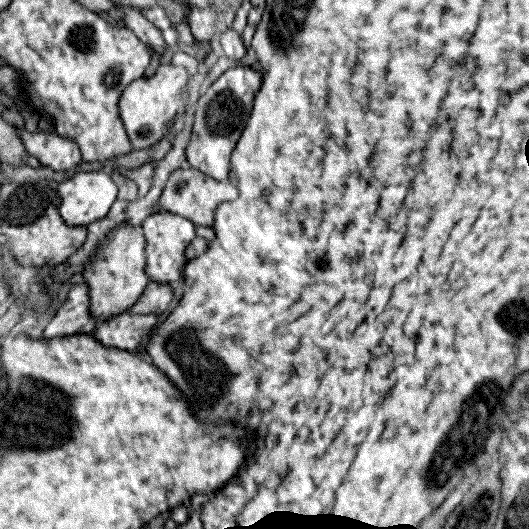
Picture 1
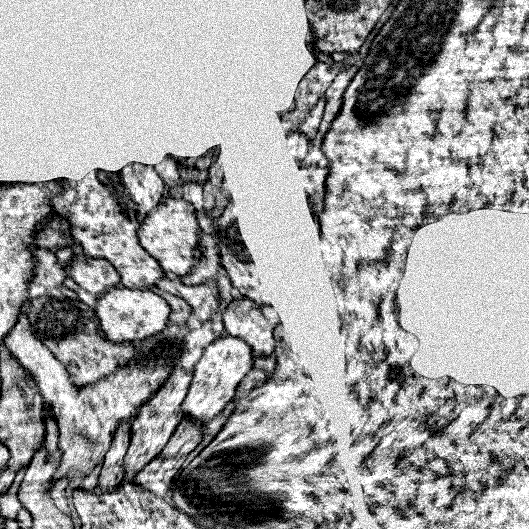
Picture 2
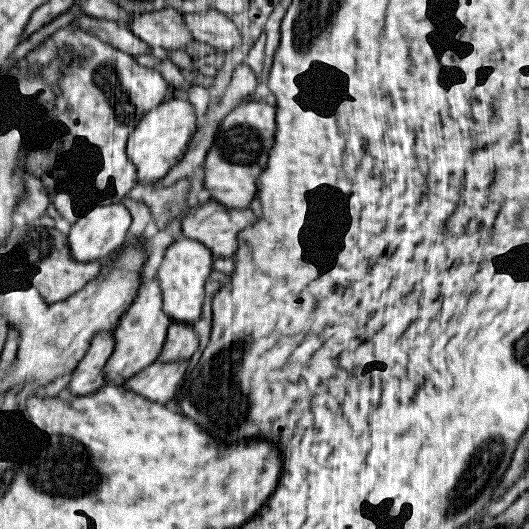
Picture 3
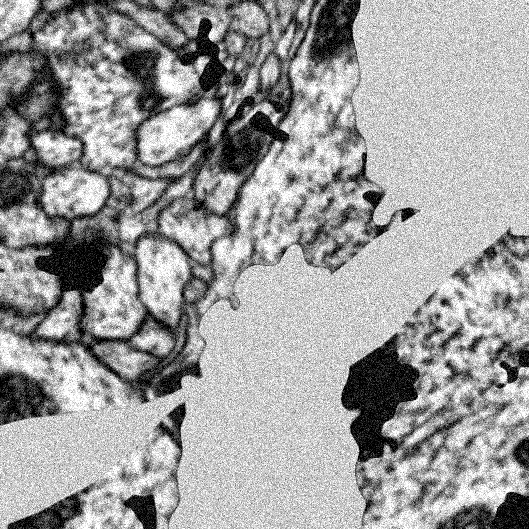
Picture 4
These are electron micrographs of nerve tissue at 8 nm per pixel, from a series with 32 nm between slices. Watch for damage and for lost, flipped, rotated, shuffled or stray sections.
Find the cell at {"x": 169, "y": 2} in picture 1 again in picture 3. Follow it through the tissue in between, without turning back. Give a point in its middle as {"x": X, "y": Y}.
{"x": 196, "y": 49}

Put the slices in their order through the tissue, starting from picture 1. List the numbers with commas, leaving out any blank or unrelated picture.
1, 4, 2, 3

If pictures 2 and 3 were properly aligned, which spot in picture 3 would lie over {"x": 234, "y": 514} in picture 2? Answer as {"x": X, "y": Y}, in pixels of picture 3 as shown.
{"x": 231, "y": 419}

